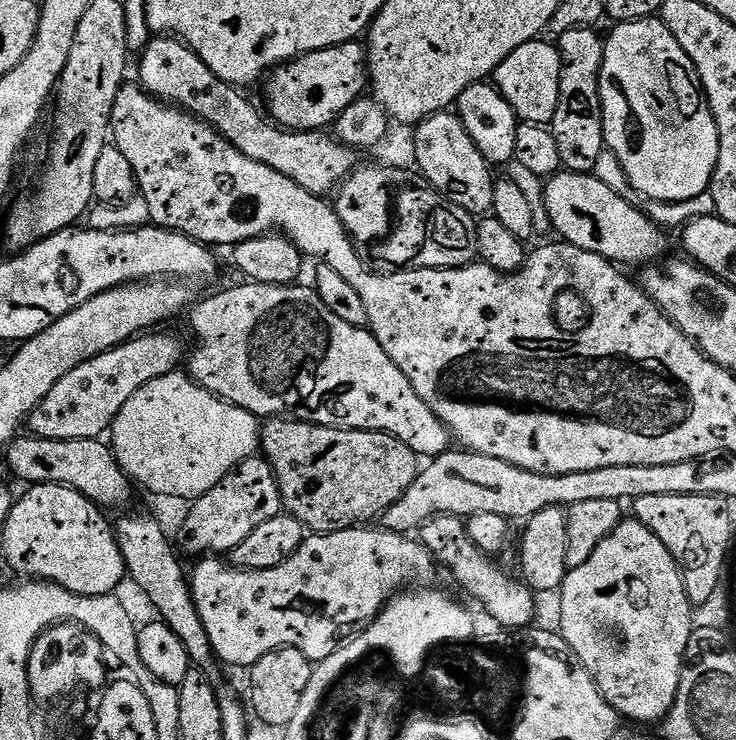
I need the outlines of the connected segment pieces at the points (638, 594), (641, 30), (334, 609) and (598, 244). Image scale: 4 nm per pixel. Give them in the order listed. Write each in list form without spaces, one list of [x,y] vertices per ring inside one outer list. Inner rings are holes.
[[[625,518],[612,533],[602,538],[602,542],[598,542],[598,550],[594,550],[594,554],[590,554],[590,558],[582,562],[582,566],[568,570],[568,577],[560,587],[558,599],[560,599],[560,632],[564,635],[563,643],[580,659],[580,665],[594,678],[602,698],[606,698],[606,702],[610,702],[610,706],[615,712],[619,712],[625,721],[637,720],[640,724],[652,724],[655,720],[656,723],[663,721],[676,701],[680,672],[684,668],[684,655],[694,631],[694,623],[692,624],[694,605],[688,601],[688,595],[684,589],[684,577],[670,550],[666,550],[666,546],[662,546],[657,536],[646,526],[642,526],[639,520]]]
[[[659,18],[625,20],[617,23],[604,41],[604,61],[600,71],[600,101],[607,151],[622,162],[632,188],[643,196],[666,202],[698,198],[709,191],[718,162],[718,126],[708,108],[694,62],[678,46],[678,38]]]
[[[357,526],[347,528],[341,532],[325,532],[323,534],[312,534],[305,539],[301,548],[296,551],[290,558],[286,558],[286,562],[282,562],[282,566],[270,566],[270,570],[250,570],[249,568],[234,568],[231,563],[222,561],[220,558],[204,558],[199,561],[200,564],[196,569],[191,569],[190,583],[192,585],[192,597],[196,603],[198,610],[198,618],[202,618],[202,626],[206,626],[206,634],[210,634],[210,646],[212,652],[216,656],[217,661],[222,665],[229,664],[232,668],[251,669],[252,665],[258,662],[258,658],[262,658],[266,654],[270,654],[279,648],[297,648],[302,650],[302,654],[306,654],[306,658],[313,662],[319,662],[330,658],[330,654],[334,654],[353,636],[359,636],[364,629],[370,627],[376,617],[384,611],[385,604],[392,599],[393,596],[405,591],[415,580],[424,580],[420,582],[428,582],[432,576],[432,566],[434,567],[434,559],[419,539],[413,538],[411,535],[402,532],[390,532],[381,530],[376,526]]]
[[[567,170],[557,172],[545,183],[544,201],[551,231],[556,231],[563,243],[605,256],[617,265],[648,266],[659,261],[668,248],[665,229],[659,228],[644,212],[630,206],[628,200],[614,194],[614,190],[594,174]]]

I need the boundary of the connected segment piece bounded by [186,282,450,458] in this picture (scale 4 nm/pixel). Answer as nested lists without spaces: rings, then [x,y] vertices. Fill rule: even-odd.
[[[244,282],[241,285],[241,288],[228,288],[191,309],[196,353],[193,356],[191,353],[186,368],[197,384],[258,418],[291,414],[297,420],[331,428],[388,432],[406,442],[420,458],[435,458],[449,451],[448,427],[418,398],[406,374],[390,362],[386,350],[382,350],[368,328],[355,328],[350,322],[342,322],[322,302],[315,287],[300,288],[299,283],[270,286]]]

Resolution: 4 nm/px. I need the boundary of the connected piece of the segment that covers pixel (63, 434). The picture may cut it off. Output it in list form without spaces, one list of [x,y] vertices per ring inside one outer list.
[[[164,330],[134,336],[125,344],[111,348],[109,352],[98,354],[94,358],[82,362],[82,366],[70,370],[70,374],[66,374],[66,378],[57,382],[54,390],[50,390],[50,394],[46,394],[46,398],[33,410],[30,417],[31,431],[42,440],[101,439],[111,429],[112,423],[116,421],[116,415],[122,410],[122,406],[126,406],[126,402],[130,402],[130,398],[134,398],[134,394],[138,394],[138,390],[142,390],[142,386],[163,376],[168,376],[185,363],[186,352],[184,356],[183,342],[168,332],[160,331]]]

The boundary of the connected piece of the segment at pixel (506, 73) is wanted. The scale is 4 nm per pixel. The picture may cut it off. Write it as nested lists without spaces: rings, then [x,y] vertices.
[[[537,38],[518,46],[507,56],[494,73],[496,89],[510,102],[517,120],[525,124],[551,125],[554,110],[558,110],[560,75],[562,62],[560,50],[555,43],[547,44],[544,38]]]

